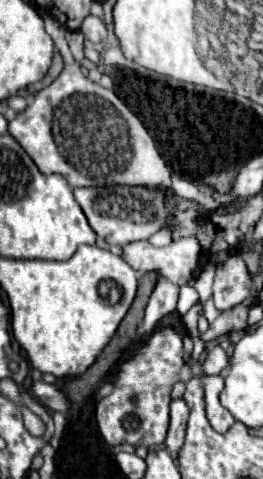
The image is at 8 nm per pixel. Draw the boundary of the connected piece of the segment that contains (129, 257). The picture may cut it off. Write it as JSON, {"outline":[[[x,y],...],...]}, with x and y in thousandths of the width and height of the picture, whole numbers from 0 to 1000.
{"outline":[[[741,497],[673,501],[627,518],[589,518],[559,501],[468,514],[475,547],[498,551],[529,572],[597,564],[673,597],[734,589],[757,559],[757,534],[764,518]]]}

